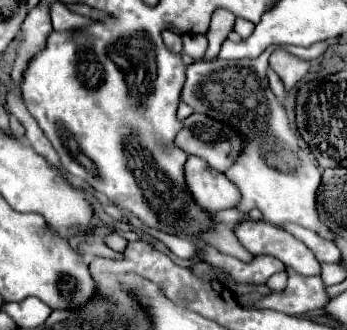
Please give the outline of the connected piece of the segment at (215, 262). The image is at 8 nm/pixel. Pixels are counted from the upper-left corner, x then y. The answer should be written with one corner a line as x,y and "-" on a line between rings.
201,247
199,251
199,259
213,265
213,267
219,267
223,269
233,281
237,283
253,283
253,285
261,285
265,283
273,273
281,271
281,261
275,259
275,257
269,257
269,255
259,255
259,257
253,257
251,261
243,263
231,255
223,255
219,253
215,247

